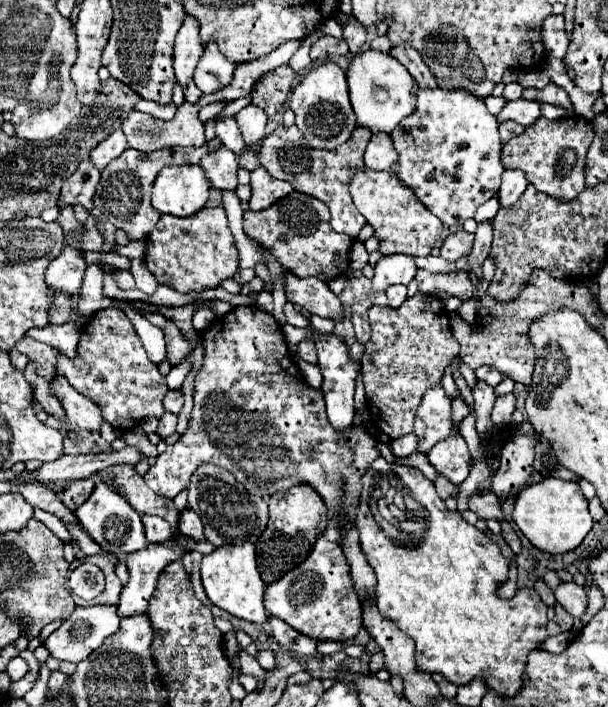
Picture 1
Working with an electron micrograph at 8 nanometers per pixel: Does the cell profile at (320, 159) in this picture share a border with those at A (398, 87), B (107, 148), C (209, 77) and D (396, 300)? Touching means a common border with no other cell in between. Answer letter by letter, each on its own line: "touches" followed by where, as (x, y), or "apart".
A: touches (365, 127)
B: apart
C: apart
D: apart

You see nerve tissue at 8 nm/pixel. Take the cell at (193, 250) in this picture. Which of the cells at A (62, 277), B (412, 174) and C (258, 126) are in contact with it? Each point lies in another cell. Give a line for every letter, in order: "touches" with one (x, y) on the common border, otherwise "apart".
A: apart
B: apart
C: apart

